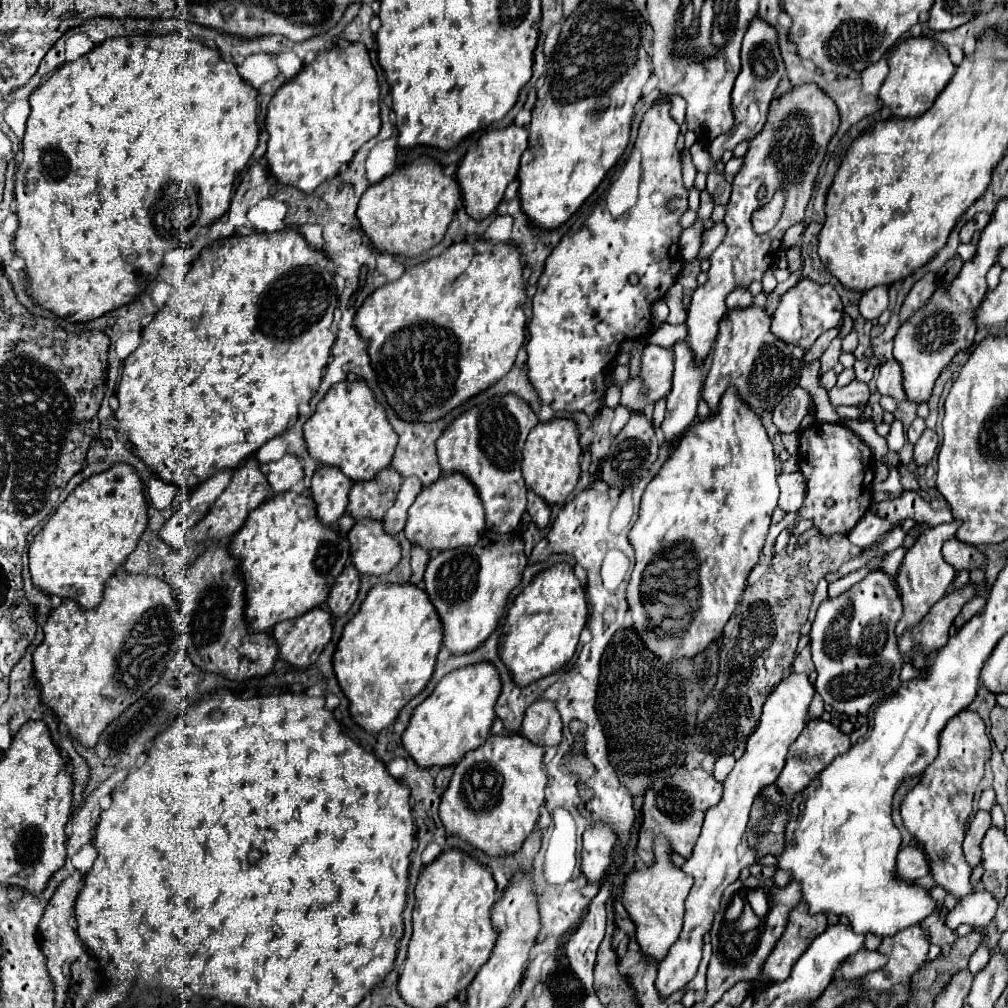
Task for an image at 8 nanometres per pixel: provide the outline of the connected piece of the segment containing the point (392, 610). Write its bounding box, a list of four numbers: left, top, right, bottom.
[332,583,440,735]

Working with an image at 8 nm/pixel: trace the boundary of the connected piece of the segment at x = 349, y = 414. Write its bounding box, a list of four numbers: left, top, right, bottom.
[304,381,396,481]

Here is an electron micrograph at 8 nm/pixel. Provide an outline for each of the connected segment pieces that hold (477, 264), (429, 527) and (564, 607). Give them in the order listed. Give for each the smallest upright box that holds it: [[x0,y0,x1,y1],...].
[[354,239,526,423],[404,473,484,551],[498,563,588,685]]

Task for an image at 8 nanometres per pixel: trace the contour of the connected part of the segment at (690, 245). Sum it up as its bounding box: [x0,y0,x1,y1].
[680,221,702,263]

